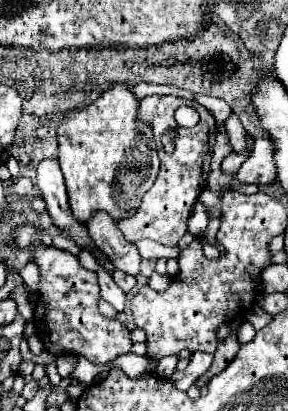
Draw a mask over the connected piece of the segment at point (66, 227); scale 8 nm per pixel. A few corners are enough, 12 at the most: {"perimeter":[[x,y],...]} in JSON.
{"perimeter":[[57,159],[37,165],[37,187],[53,223],[79,249],[95,247],[69,207]]}

